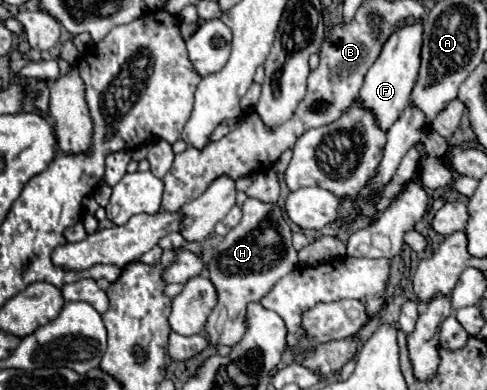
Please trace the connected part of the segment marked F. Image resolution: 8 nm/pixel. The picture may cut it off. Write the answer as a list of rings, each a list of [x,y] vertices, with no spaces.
[[[422,19],[398,27],[382,47],[380,57],[370,67],[364,85],[360,89],[360,101],[364,107],[372,109],[376,121],[382,129],[388,129],[410,103],[412,85],[416,85],[416,73],[420,69],[420,45],[422,45]]]

